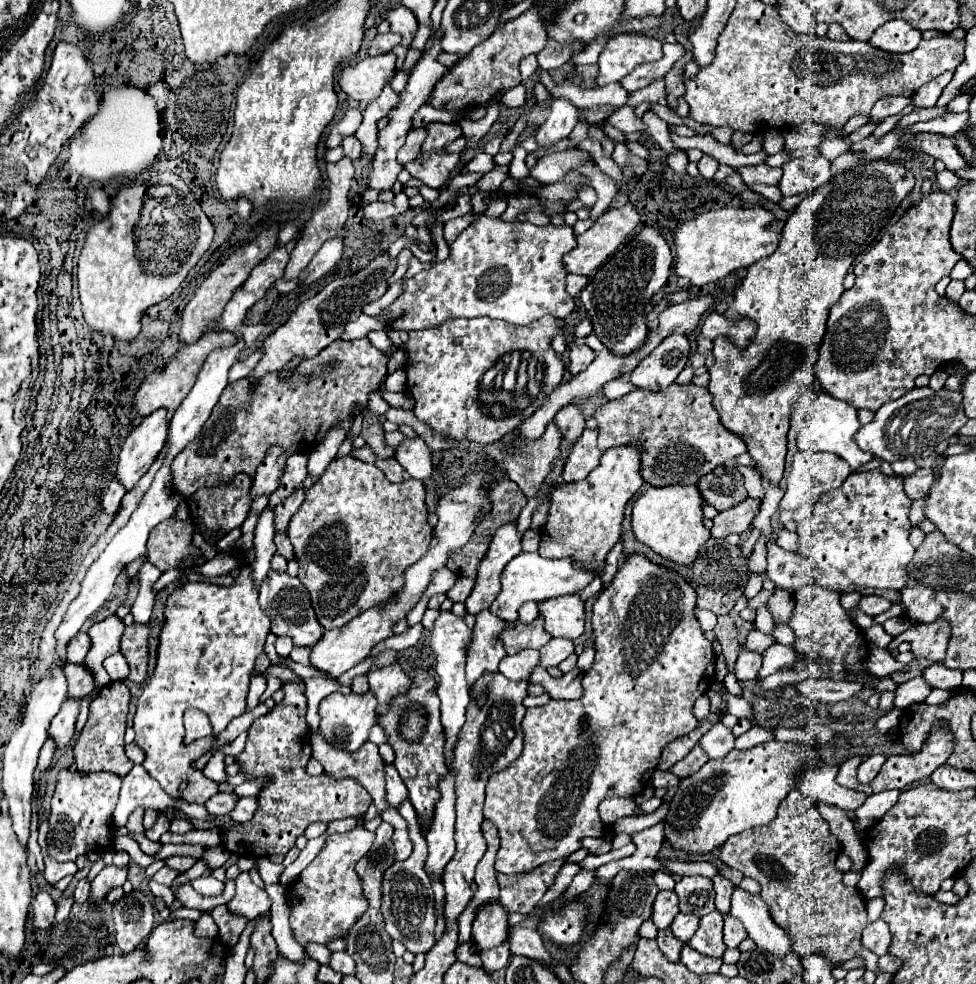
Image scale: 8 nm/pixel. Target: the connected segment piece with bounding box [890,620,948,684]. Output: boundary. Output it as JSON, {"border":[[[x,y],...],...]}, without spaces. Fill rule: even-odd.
{"border":[[[936,620],[936,624],[916,624],[910,626],[904,634],[910,634],[910,646],[914,658],[908,670],[890,674],[890,678],[896,684],[904,684],[910,678],[922,676],[928,666],[944,662],[948,644],[948,624],[944,624],[944,620]]]}

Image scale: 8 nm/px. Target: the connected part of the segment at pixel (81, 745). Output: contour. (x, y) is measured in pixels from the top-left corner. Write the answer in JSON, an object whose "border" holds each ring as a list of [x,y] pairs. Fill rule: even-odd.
{"border":[[[110,682],[106,684],[100,694],[90,704],[90,716],[86,726],[82,728],[76,744],[74,744],[74,764],[78,772],[112,772],[116,776],[126,776],[134,766],[124,752],[124,730],[126,730],[126,716],[128,716],[130,692],[124,682]]]}

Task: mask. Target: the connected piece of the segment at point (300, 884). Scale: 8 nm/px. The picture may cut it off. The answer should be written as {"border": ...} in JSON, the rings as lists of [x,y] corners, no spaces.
{"border":[[[356,826],[344,834],[330,834],[320,856],[308,864],[298,882],[290,887],[290,926],[296,940],[304,946],[310,942],[324,944],[332,938],[344,938],[344,932],[366,912],[368,900],[362,894],[362,884],[354,872],[356,862],[364,856],[374,840],[374,832]]]}

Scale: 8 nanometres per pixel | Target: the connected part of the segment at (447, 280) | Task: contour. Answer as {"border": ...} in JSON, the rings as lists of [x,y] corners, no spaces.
{"border":[[[480,216],[478,222],[470,224],[450,246],[450,256],[432,268],[426,268],[418,272],[414,278],[410,278],[404,284],[404,292],[400,298],[390,306],[388,318],[376,320],[372,316],[362,314],[354,322],[348,322],[344,326],[344,332],[340,334],[340,340],[356,340],[364,338],[370,330],[422,330],[422,328],[434,328],[442,324],[448,318],[476,318],[476,316],[488,316],[496,320],[504,320],[510,324],[530,324],[532,320],[540,320],[542,316],[550,314],[556,318],[566,318],[574,310],[574,300],[568,296],[564,288],[566,272],[562,266],[562,256],[572,250],[576,244],[576,236],[570,226],[556,228],[552,224],[548,226],[534,226],[534,224],[522,224],[512,222],[506,224],[500,218],[488,218]]]}

